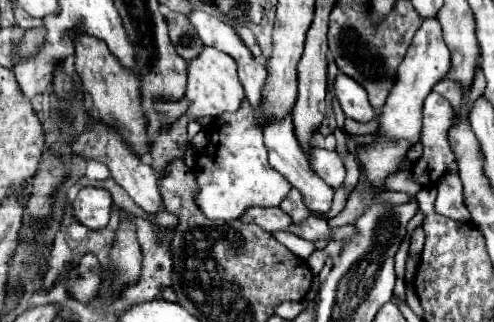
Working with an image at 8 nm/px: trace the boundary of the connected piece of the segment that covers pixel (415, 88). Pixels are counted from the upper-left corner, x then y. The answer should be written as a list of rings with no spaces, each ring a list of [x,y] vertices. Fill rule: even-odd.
[[[426,18],[424,24],[418,28],[418,32],[414,34],[408,54],[404,56],[404,60],[398,68],[398,80],[382,108],[382,114],[378,116],[380,130],[376,134],[380,136],[380,142],[376,142],[372,146],[362,146],[358,150],[358,158],[376,192],[382,190],[382,182],[388,174],[398,172],[398,166],[400,166],[402,158],[406,156],[406,150],[414,142],[418,142],[420,126],[422,126],[422,102],[430,94],[432,86],[446,76],[450,62],[450,51],[442,40],[442,28],[440,28],[438,18]]]

